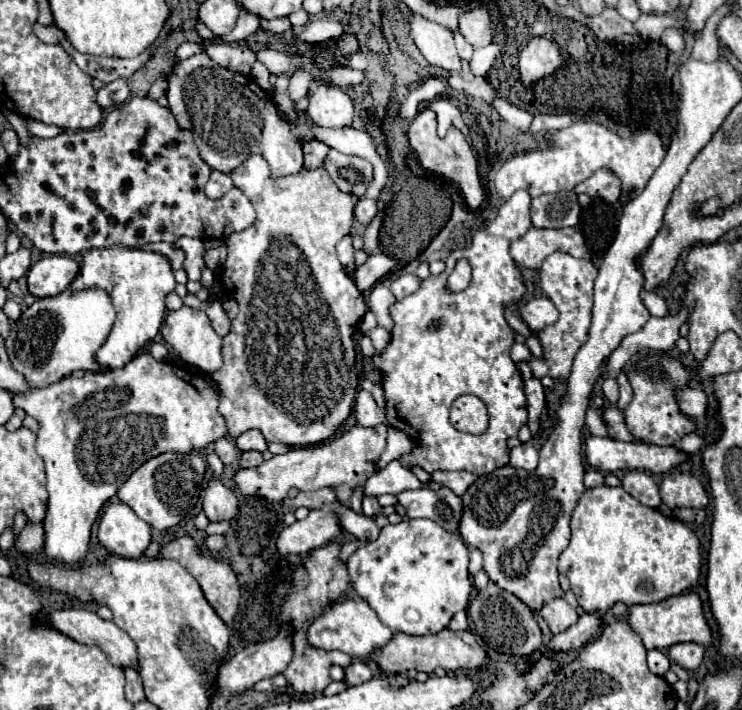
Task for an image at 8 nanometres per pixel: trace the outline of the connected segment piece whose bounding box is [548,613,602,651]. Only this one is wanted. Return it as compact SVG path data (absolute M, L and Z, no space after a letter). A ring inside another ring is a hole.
M582 613L578 623L572 625L570 629L566 629L564 633L552 637L548 647L554 651L570 651L576 647L580 649L592 637L596 637L600 633L600 629L602 629L602 617L598 617L594 613Z

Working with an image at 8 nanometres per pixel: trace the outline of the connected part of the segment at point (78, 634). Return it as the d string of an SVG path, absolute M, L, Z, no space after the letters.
M44 609L42 611L42 617L58 631L62 631L64 635L72 637L74 641L78 643L84 643L84 645L96 645L100 647L108 661L112 661L112 665L120 665L122 669L130 667L130 669L136 669L138 667L138 649L136 649L136 643L130 639L130 635L126 631L122 631L120 627L116 627L112 621L104 621L100 619L94 611L86 611L86 609L62 609L62 611L48 611Z

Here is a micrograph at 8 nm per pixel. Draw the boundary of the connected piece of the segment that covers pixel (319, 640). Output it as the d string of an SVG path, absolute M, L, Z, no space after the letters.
M364 599L336 601L330 607L330 611L320 615L308 627L308 639L310 639L312 645L316 645L316 647L320 647L324 651L338 649L338 651L344 651L350 657L358 657L358 659L370 657L376 649L384 647L392 637L394 637L394 631L380 623L378 615L372 611L372 607Z

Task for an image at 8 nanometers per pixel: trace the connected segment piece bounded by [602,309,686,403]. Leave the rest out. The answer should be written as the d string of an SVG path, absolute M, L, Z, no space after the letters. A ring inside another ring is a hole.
M682 309L678 315L668 315L668 317L650 317L648 323L622 339L618 349L610 355L606 363L606 373L602 377L602 389L604 397L608 403L618 401L618 383L616 377L620 371L624 371L630 365L630 359L642 351L642 349L652 349L656 353L668 353L674 349L676 341L680 339L678 329L686 321L686 309Z

